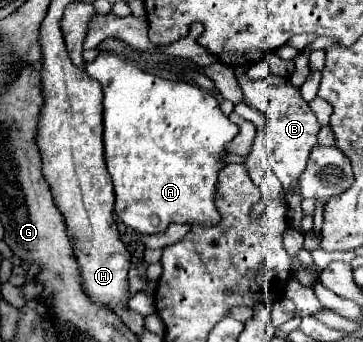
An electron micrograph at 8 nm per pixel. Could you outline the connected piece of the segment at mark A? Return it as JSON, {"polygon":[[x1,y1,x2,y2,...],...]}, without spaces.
{"polygon":[[100,53,92,63,86,63,86,73,96,79,102,85,104,95,104,115,106,115,106,137,104,137,104,159,106,159,106,167,108,173,112,177,114,183,114,195,116,195,116,215,120,217,120,221,124,221,128,227,132,227,134,231,142,233,142,235,152,235,152,233,160,233,164,231,170,223,188,223,188,225,218,225,220,223,220,213,216,209,216,187,218,187,218,173,220,169,226,165,222,159,228,155,226,145,236,137,238,127,220,111,218,101,212,93,206,93,202,89,198,89,196,85,190,85,186,81,170,81,152,73,144,73,138,65,134,65,132,61,128,61,126,57,114,55,114,53]]}

